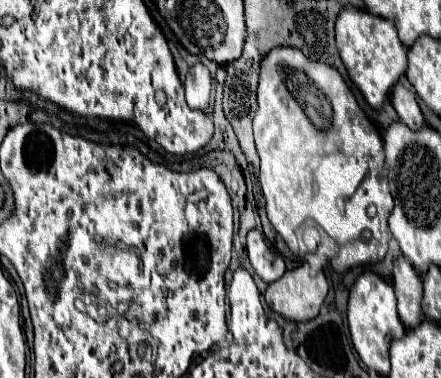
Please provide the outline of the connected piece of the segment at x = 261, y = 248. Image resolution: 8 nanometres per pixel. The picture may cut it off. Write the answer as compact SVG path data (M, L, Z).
M253 229L247 235L247 255L249 255L249 261L255 269L255 273L265 283L273 283L275 279L281 279L285 275L283 257L279 253L271 251L271 247L267 245L263 233L257 231L257 229Z

